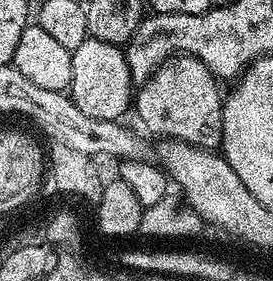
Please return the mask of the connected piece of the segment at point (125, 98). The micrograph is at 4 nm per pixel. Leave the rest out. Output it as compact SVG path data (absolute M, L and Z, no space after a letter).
M87 37L72 53L72 79L68 94L76 109L88 113L88 117L121 120L122 114L132 107L132 80L125 50L119 44Z

